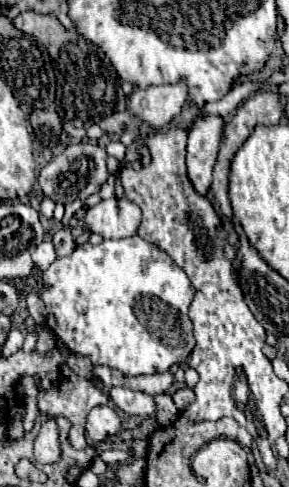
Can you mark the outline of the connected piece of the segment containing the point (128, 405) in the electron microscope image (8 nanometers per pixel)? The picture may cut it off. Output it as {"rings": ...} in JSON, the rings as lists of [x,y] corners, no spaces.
{"rings":[[[112,387],[108,395],[114,401],[114,405],[118,409],[122,409],[124,413],[140,415],[140,417],[154,417],[156,407],[154,407],[152,395],[132,391],[132,389],[126,389],[126,387]]]}

